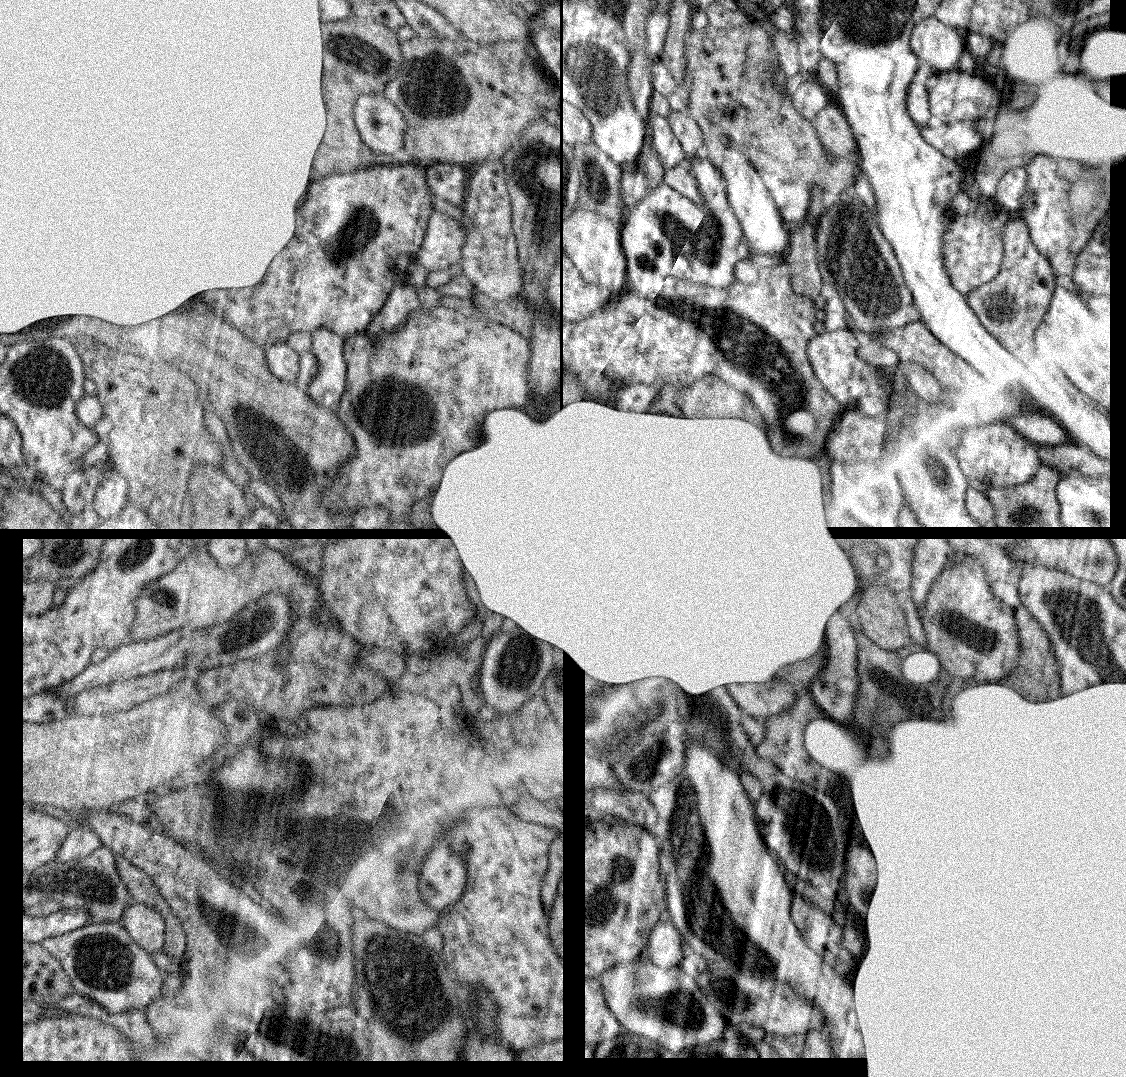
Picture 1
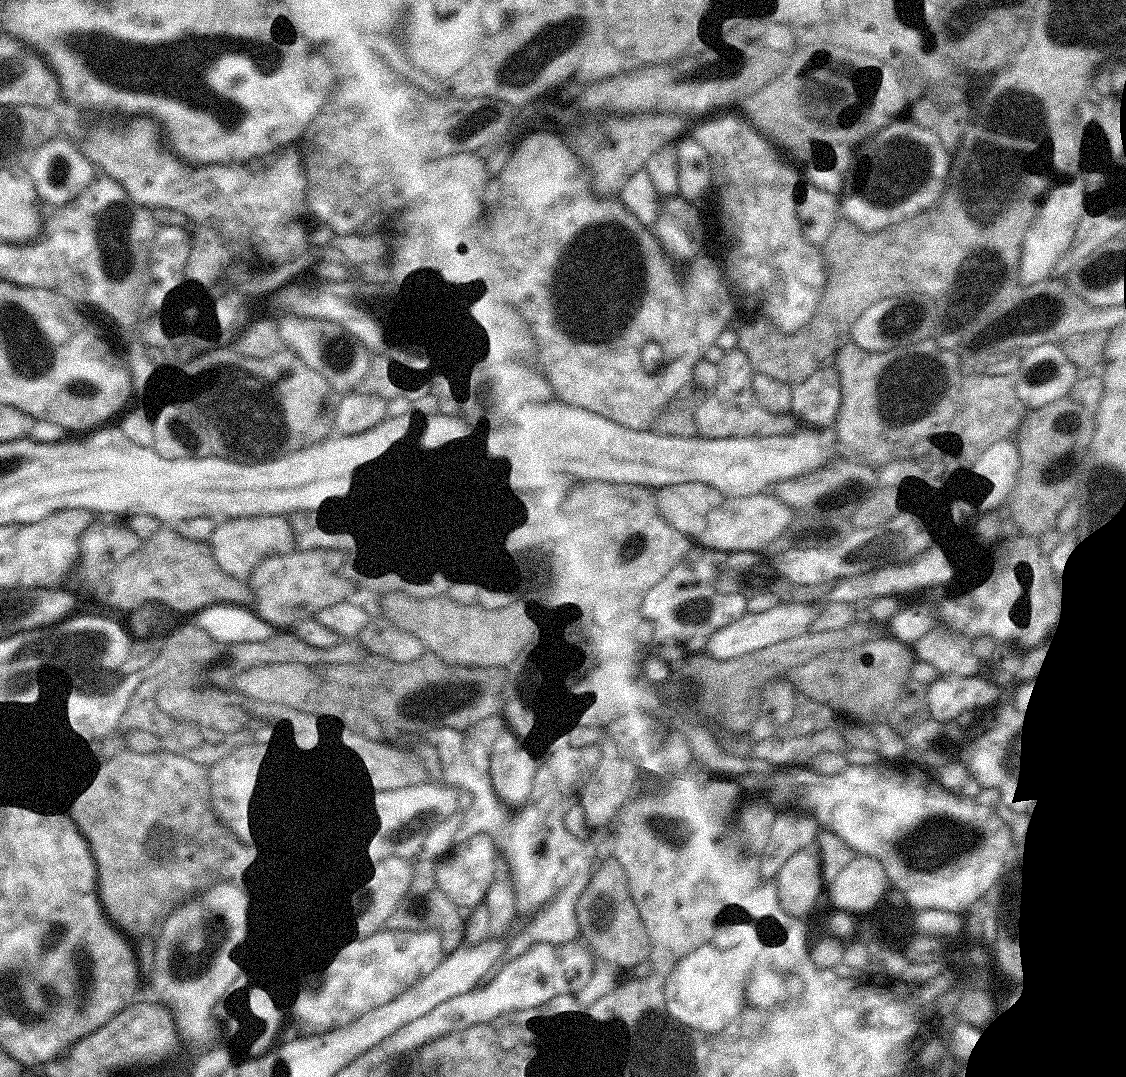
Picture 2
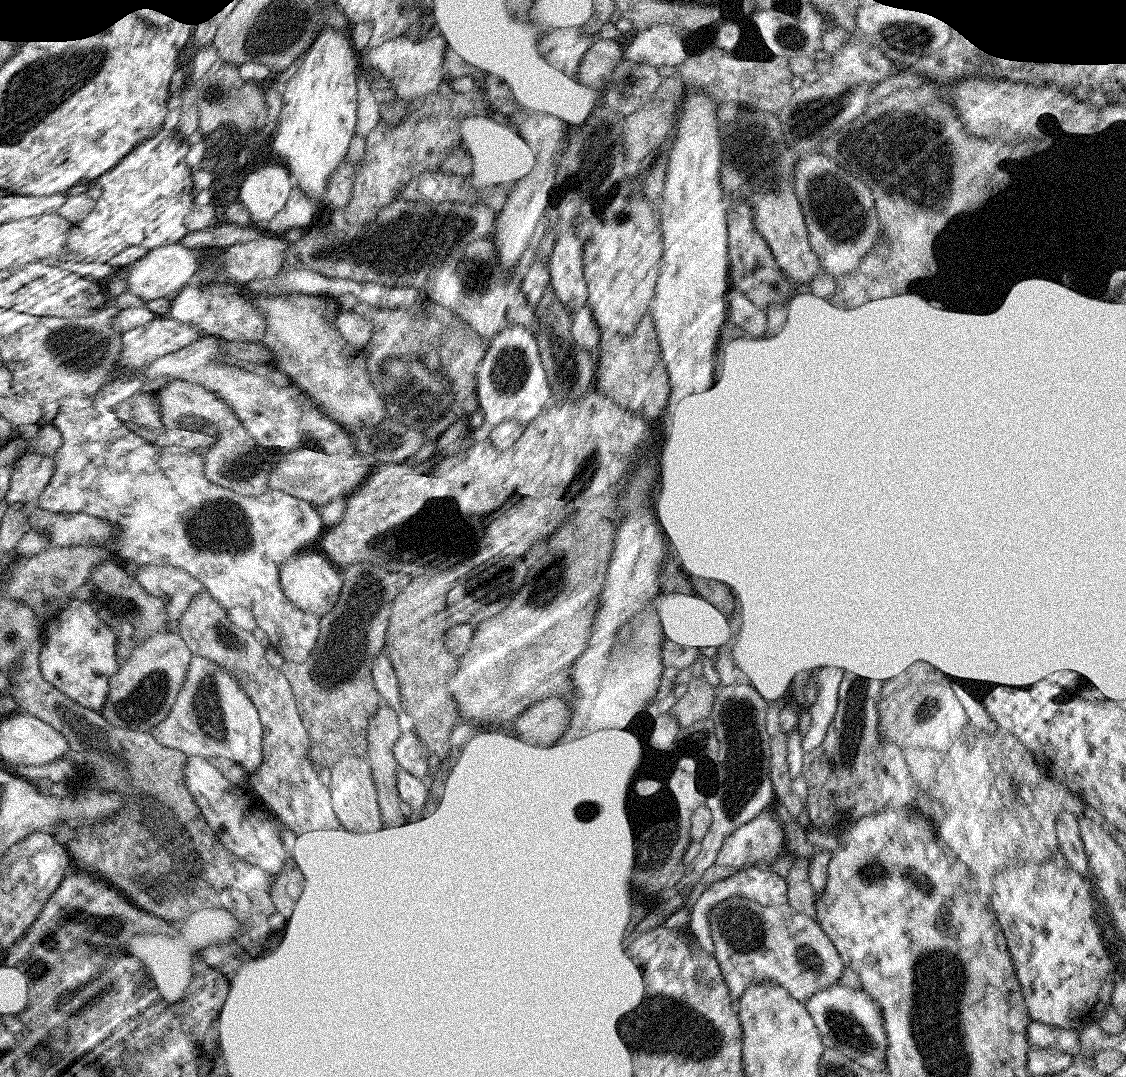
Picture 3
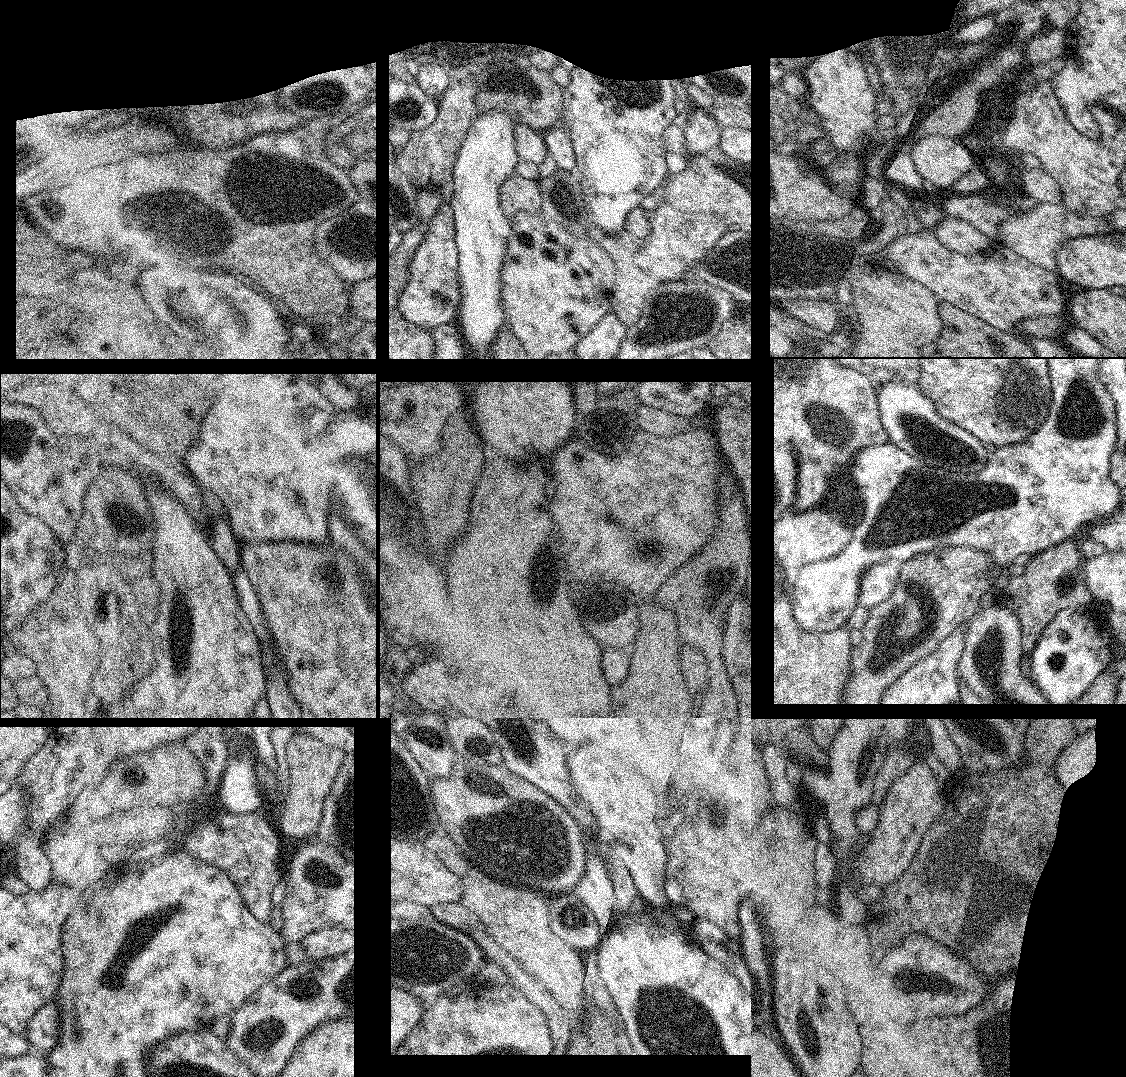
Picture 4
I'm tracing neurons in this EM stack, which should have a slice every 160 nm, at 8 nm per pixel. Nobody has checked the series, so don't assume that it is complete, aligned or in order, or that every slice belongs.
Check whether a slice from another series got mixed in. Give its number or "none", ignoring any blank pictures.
none

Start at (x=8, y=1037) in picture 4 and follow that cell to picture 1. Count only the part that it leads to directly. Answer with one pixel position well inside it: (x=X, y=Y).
(x=144, y=925)

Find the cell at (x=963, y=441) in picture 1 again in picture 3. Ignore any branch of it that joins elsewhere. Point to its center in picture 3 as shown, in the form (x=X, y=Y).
(x=173, y=587)

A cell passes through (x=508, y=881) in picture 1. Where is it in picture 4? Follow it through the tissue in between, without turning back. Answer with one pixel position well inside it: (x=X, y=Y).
(x=423, y=954)

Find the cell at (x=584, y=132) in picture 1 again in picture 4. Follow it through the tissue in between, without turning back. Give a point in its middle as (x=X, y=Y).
(x=518, y=195)

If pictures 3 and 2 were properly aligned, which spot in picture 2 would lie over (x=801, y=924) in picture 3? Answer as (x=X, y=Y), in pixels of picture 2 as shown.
(x=150, y=206)

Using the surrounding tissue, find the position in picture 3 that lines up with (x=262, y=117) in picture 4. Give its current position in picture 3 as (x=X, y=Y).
(x=933, y=69)

